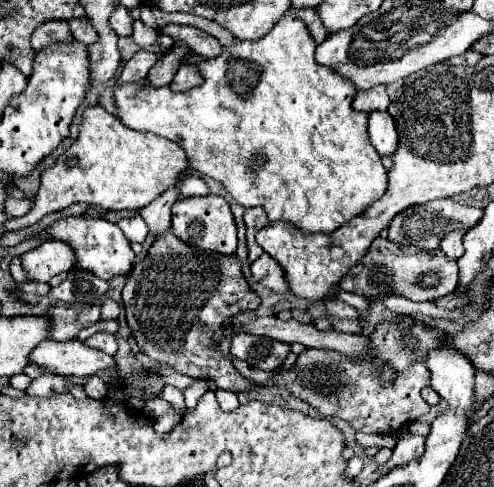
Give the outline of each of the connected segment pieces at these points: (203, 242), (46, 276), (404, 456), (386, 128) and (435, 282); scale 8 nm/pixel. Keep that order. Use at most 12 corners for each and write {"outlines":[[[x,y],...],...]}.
{"outlines":[[[221,195],[175,201],[181,241],[229,255],[237,225]],[[47,241],[21,257],[33,283],[73,269],[67,243]],[[421,435],[397,441],[393,457],[383,465],[395,469],[417,459],[425,451]],[[371,111],[367,135],[381,155],[397,149],[397,131],[387,111]],[[377,237],[339,287],[435,301],[457,261]]]}

